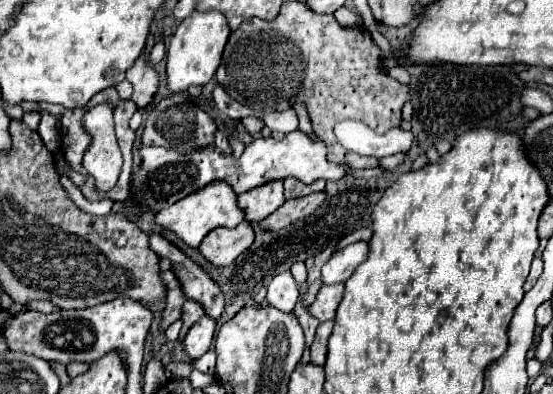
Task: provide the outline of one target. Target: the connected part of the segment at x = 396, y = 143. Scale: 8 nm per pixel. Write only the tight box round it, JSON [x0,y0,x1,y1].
[335,121,413,157]

